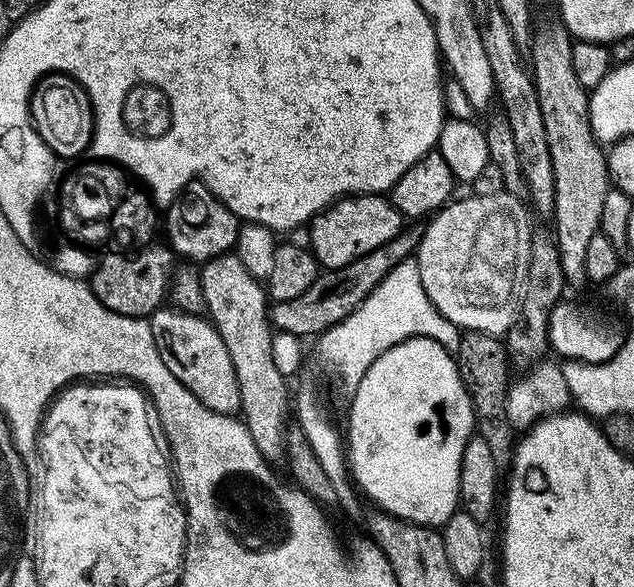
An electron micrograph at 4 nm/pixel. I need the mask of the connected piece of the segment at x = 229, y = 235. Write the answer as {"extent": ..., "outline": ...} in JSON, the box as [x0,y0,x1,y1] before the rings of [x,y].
{"extent":[169,180,240,264],"outline":[[[192,180],[184,188],[170,211],[170,218],[171,243],[169,246],[180,259],[202,264],[208,262],[210,258],[219,258],[236,249],[240,219],[236,218],[235,213],[204,182]]]}

